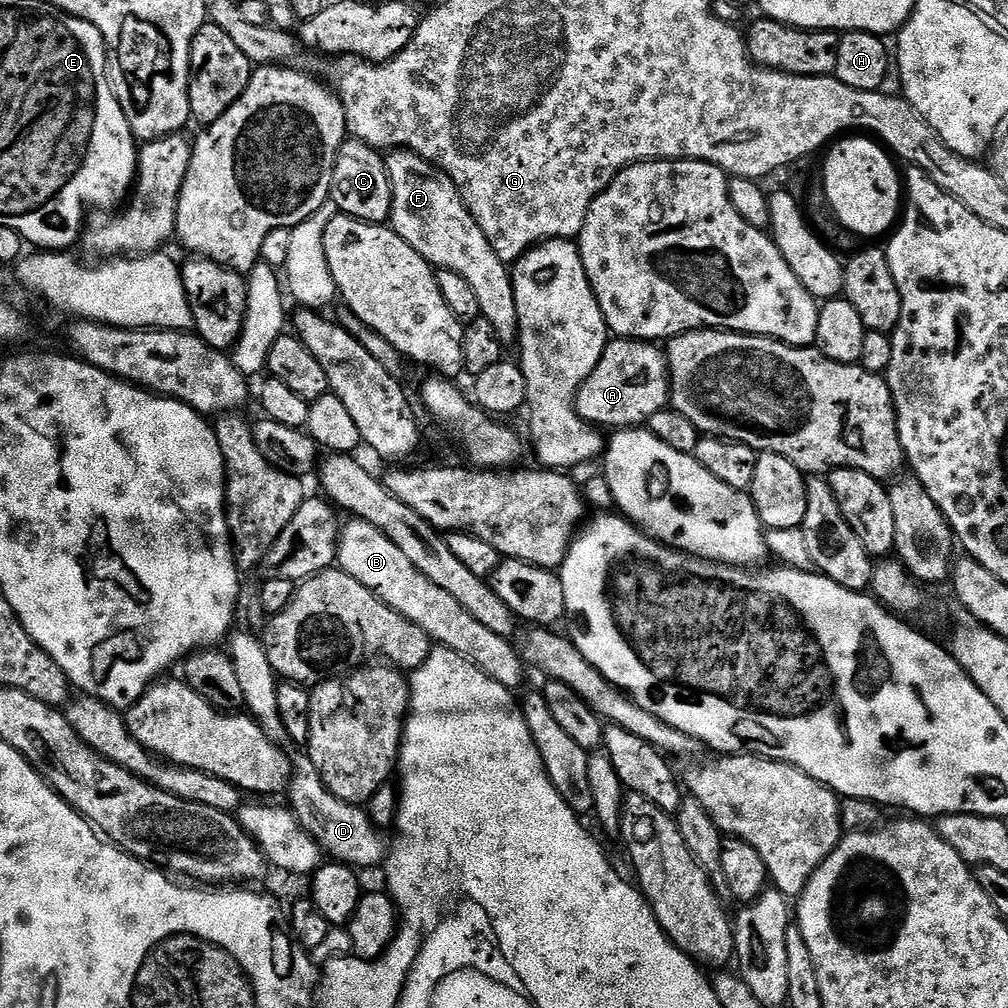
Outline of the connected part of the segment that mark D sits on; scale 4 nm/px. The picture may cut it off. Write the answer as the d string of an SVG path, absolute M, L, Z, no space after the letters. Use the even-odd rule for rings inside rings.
M307 754L291 757L287 796L287 807L296 821L315 838L325 857L331 858L337 864L347 864L353 870L372 868L375 864L376 867L383 865L390 851L389 841L384 841L385 833L374 826L361 805L351 804L330 794Z

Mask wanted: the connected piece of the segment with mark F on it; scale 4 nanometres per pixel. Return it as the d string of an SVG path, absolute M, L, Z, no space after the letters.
M407 150L389 151L384 165L392 187L390 227L407 244L414 246L414 250L418 250L433 269L445 268L454 274L462 274L478 297L480 314L490 322L490 326L494 326L494 334L498 334L505 346L515 345L520 327L509 265L494 254L494 246L486 242L486 234L482 234L478 222L474 222L450 177Z

